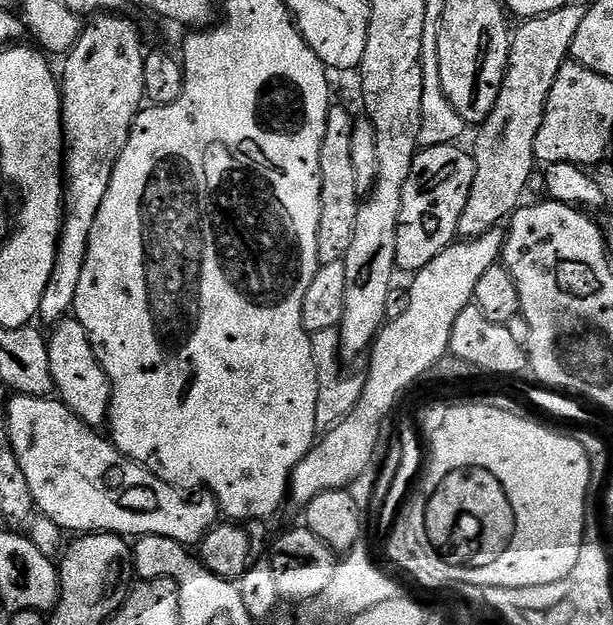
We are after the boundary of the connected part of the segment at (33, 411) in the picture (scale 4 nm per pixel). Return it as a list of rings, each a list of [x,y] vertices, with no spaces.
[[[13,395],[8,401],[8,437],[14,454],[26,474],[26,483],[36,503],[36,512],[53,520],[60,528],[71,534],[95,534],[114,532],[125,538],[161,536],[174,538],[185,546],[199,545],[206,533],[216,527],[221,519],[220,505],[216,497],[204,494],[201,500],[191,500],[191,495],[181,489],[171,488],[148,468],[128,460],[112,444],[111,439],[100,437],[101,433],[86,422],[79,420],[59,398],[48,396]]]

